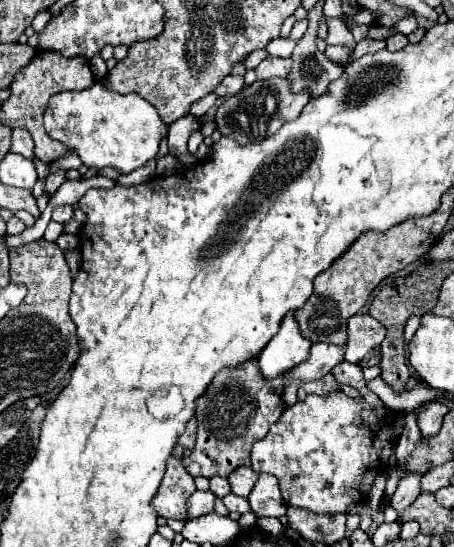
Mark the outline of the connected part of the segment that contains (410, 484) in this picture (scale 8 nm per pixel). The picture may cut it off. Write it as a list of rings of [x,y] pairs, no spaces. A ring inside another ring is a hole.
[[[410,473],[410,475],[406,475],[406,477],[398,483],[396,493],[394,493],[394,497],[390,499],[390,507],[396,509],[398,521],[400,521],[402,511],[404,511],[406,507],[410,507],[410,505],[416,501],[416,497],[420,495],[420,479],[422,479],[420,473]]]

